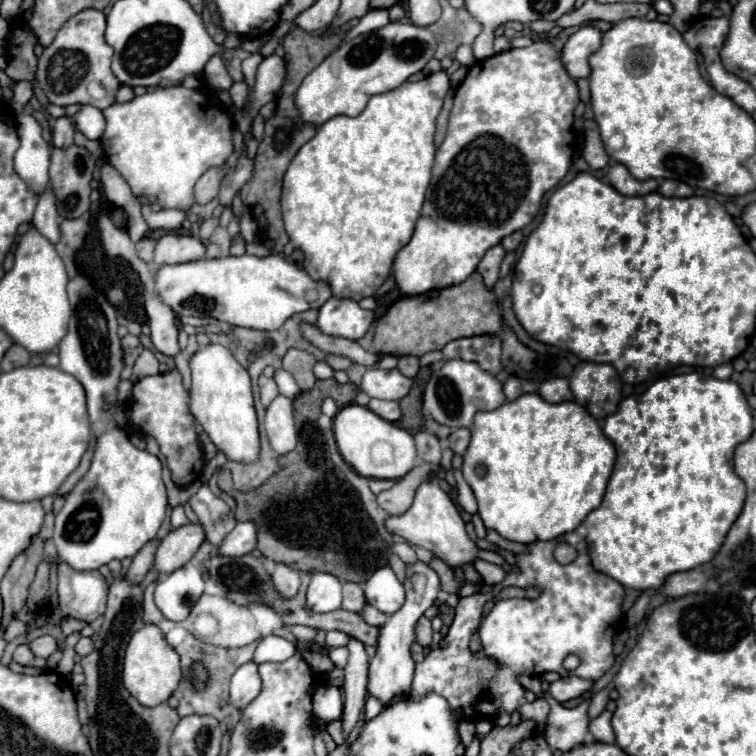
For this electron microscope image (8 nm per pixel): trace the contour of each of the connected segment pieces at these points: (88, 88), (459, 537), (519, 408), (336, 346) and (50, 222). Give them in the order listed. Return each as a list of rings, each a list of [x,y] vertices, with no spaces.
[[[83,10],[69,18],[57,32],[55,40],[43,48],[37,56],[37,84],[47,94],[49,102],[67,104],[91,104],[105,110],[115,102],[115,92],[119,90],[119,80],[111,72],[111,46],[103,40],[105,14],[99,10]]]
[[[433,478],[421,482],[417,492],[415,492],[413,506],[403,516],[389,516],[385,526],[387,526],[389,532],[405,538],[409,544],[427,548],[437,558],[441,558],[445,564],[451,564],[451,568],[459,568],[467,562],[471,564],[471,562],[477,560],[477,554],[475,554],[477,544],[467,536],[465,522],[463,522],[461,514],[457,512],[449,494],[443,492]]]
[[[521,394],[491,412],[477,412],[471,426],[471,444],[463,454],[463,476],[479,504],[485,528],[497,530],[503,538],[531,544],[535,540],[555,540],[575,530],[587,512],[599,506],[611,468],[615,446],[603,434],[599,422],[577,402],[545,402],[539,394]]]
[[[301,322],[301,330],[305,334],[307,340],[311,340],[317,348],[329,352],[329,354],[339,354],[339,356],[345,356],[357,364],[363,364],[367,368],[375,366],[379,362],[379,354],[373,354],[365,348],[361,348],[355,340],[347,340],[347,338],[333,338],[333,336],[327,336],[327,334],[321,334],[319,328],[315,328],[313,324],[305,324]]]
[[[51,188],[47,192],[43,192],[39,196],[39,202],[37,202],[37,208],[35,208],[35,214],[33,214],[33,220],[31,224],[51,242],[51,244],[57,244],[61,234],[59,234],[59,214],[57,214],[57,208],[55,208],[55,200],[51,200]]]

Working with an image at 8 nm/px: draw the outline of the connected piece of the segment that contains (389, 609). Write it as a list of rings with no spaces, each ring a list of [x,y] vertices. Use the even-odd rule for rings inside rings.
[[[389,566],[379,568],[379,572],[375,572],[371,580],[365,582],[365,600],[387,616],[403,606],[403,584]]]

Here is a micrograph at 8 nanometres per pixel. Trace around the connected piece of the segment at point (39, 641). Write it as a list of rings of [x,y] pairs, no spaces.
[[[45,634],[45,636],[39,636],[39,638],[31,640],[31,642],[29,642],[29,648],[31,648],[31,652],[33,652],[35,656],[49,658],[49,656],[57,650],[57,640],[55,640],[53,636]]]

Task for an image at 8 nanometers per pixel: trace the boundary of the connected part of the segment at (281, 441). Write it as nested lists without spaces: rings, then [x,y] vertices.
[[[277,396],[265,414],[265,430],[271,448],[277,454],[287,454],[292,451],[299,435],[293,418],[293,400],[285,396]]]

